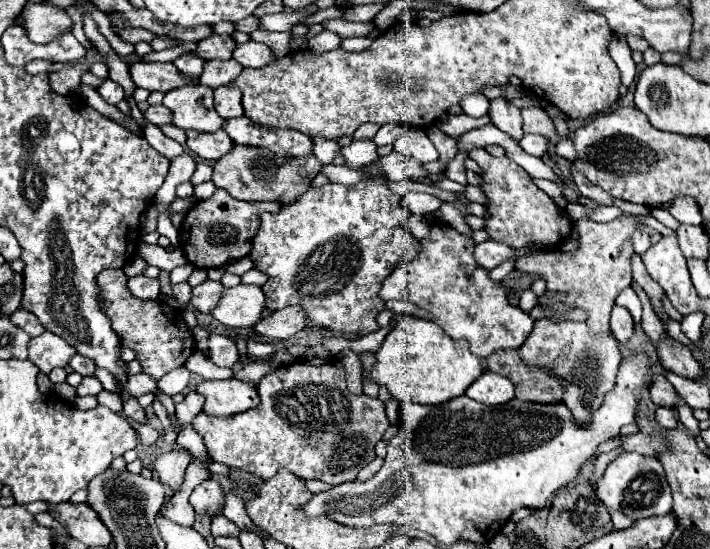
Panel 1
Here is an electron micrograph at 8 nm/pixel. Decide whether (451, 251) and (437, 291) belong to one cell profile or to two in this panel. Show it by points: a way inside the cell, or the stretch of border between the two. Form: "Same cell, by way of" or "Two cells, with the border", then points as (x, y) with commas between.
Same cell, by way of (442, 271)

